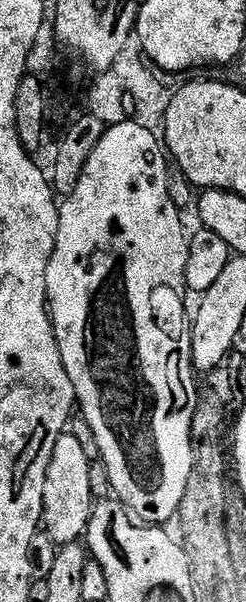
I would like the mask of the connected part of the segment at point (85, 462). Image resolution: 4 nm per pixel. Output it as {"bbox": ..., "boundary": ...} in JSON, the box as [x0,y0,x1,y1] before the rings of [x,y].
{"bbox":[43,433,95,545],"boundary":[[[72,433],[60,435],[55,441],[51,461],[43,485],[43,531],[56,545],[76,543],[89,530],[89,518],[95,500],[91,493],[91,460]]]}

